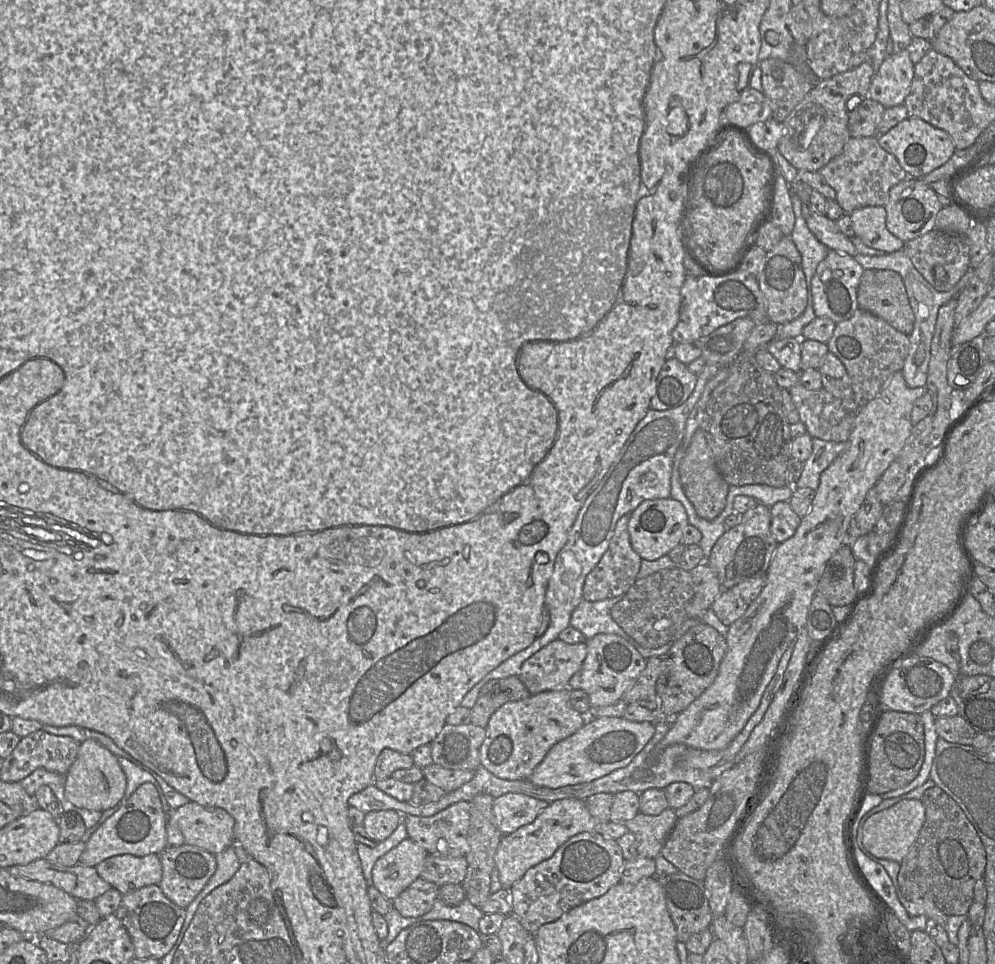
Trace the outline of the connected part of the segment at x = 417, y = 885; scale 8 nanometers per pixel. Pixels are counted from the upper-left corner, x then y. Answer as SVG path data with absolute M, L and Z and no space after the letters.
M419 877L391 902L403 917L423 916L432 909L439 890L435 883Z

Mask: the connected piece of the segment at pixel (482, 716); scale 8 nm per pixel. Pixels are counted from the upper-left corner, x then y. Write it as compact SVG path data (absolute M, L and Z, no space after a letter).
M519 676L491 680L482 687L471 709L471 723L486 728L491 715L502 705L530 695Z

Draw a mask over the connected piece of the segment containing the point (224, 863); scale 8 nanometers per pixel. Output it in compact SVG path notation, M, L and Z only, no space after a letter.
M229 846L224 851L215 855L216 870L213 875L196 895L193 901L185 908L185 919L179 932L178 938L174 944L179 946L185 931L187 930L193 915L200 904L200 902L216 887L230 880L236 871L239 869L241 863L235 853L233 846Z

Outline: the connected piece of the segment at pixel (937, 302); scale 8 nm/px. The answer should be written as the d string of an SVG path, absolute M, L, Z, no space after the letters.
M903 249L893 253L887 253L883 256L868 256L857 254L854 259L864 269L876 270L893 270L901 275L905 282L906 293L912 310L915 315L915 323L912 333L909 335L910 349L905 359L902 374L906 384L910 388L918 388L926 386L928 366L931 356L931 342L934 336L938 311L941 306L946 304L952 298L957 297L960 292L967 286L973 275L973 270L970 265L968 271L958 281L958 283L947 292L936 291L925 278L914 267L910 258L906 255Z

